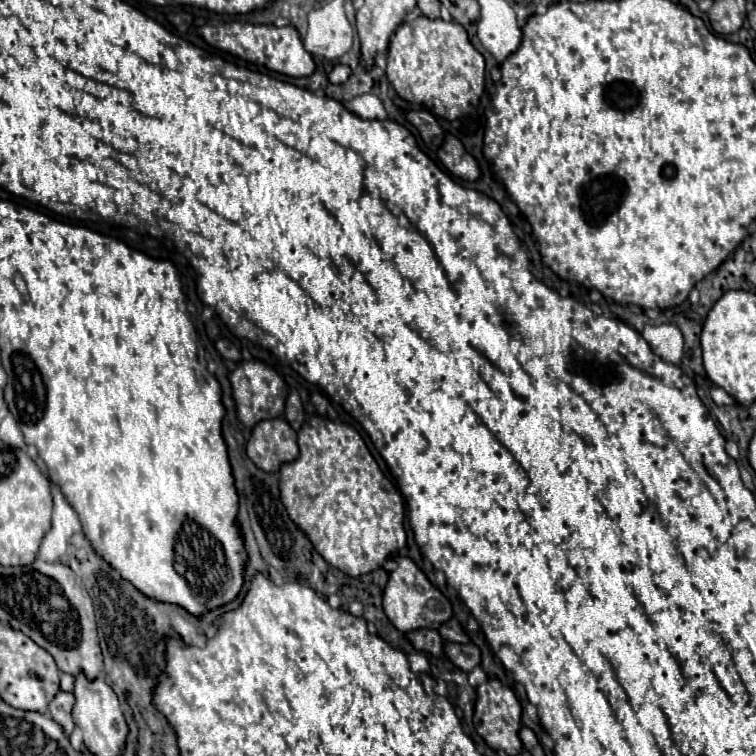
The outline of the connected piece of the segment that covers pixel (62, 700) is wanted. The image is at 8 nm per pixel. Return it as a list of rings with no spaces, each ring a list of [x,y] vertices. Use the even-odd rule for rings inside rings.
[[[62,690],[54,696],[54,700],[52,700],[50,706],[48,706],[52,720],[56,720],[56,722],[64,728],[64,734],[66,734],[66,736],[70,736],[72,730],[74,730],[72,708],[74,708],[74,694],[62,692]]]

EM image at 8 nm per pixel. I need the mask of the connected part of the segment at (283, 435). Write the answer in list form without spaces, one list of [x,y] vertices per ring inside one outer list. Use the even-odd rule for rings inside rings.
[[[284,418],[260,422],[246,446],[248,458],[264,472],[278,472],[282,464],[296,460],[296,432]]]

